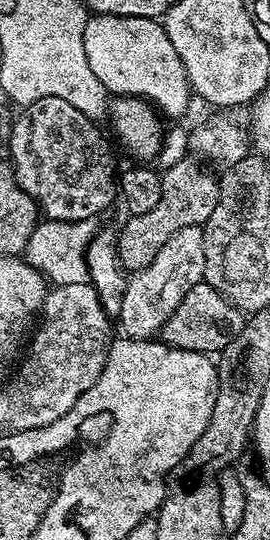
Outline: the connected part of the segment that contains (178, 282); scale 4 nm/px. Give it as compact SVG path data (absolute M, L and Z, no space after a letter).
M203 226L183 227L176 231L164 247L156 255L156 259L145 262L135 277L126 282L126 290L122 293L122 302L118 312L117 324L122 324L121 332L135 339L154 339L161 334L164 323L180 307L180 299L192 291L192 287L204 281L204 235Z

